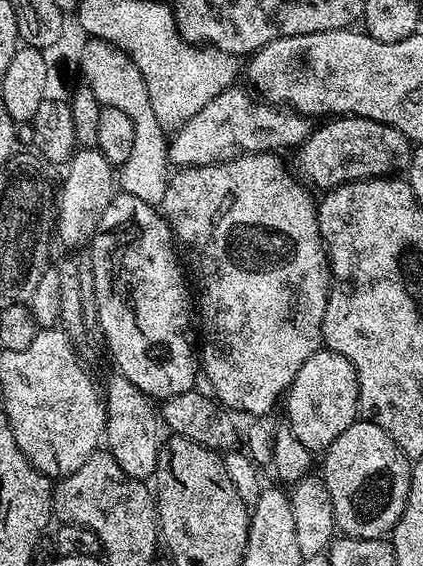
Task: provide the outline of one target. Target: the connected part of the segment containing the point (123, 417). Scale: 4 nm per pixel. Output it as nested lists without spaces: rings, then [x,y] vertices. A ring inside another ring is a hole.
[[[113,373],[103,393],[105,401],[105,445],[109,453],[119,462],[119,467],[128,476],[142,481],[150,480],[157,472],[159,437],[159,415],[149,395],[119,373]]]

